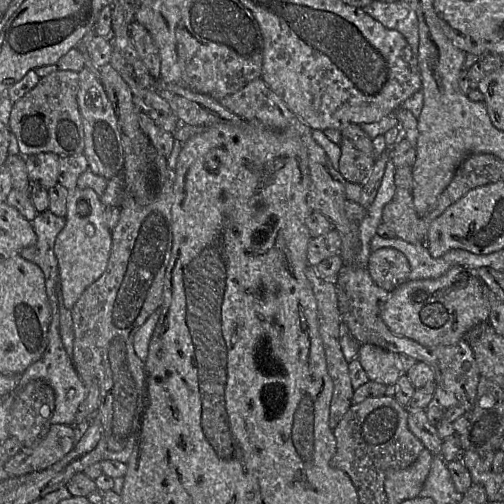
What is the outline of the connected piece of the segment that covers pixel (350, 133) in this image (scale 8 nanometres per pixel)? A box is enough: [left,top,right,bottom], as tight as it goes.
[337,124,376,185]

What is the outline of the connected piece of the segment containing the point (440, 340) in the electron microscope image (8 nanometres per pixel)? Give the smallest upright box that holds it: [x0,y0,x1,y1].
[381,266,489,347]

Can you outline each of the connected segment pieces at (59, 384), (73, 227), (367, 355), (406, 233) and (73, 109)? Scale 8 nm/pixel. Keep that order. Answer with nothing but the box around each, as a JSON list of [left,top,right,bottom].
[[14,305,87,425],[54,188,112,310],[358,344,403,386],[382,187,425,243],[8,70,84,157]]

